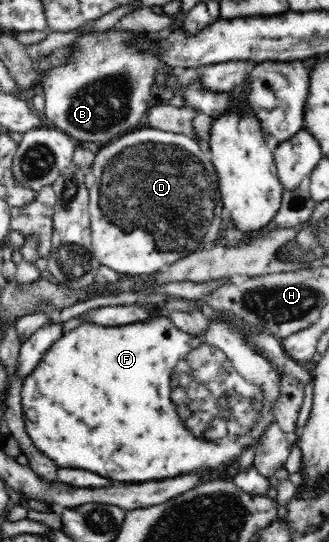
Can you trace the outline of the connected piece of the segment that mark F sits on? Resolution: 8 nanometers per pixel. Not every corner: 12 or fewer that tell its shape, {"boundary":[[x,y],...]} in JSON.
{"boundary":[[237,320],[81,323],[23,382],[58,468],[219,474],[281,371]]}

